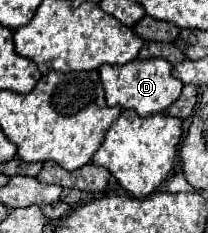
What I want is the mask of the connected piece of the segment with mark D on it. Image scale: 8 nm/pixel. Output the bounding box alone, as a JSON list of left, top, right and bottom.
[99,58,183,116]

